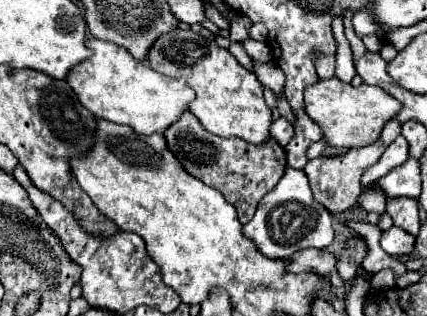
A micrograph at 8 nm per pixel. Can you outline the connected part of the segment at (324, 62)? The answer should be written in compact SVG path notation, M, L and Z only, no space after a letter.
M323 54L315 58L315 68L317 68L317 76L319 78L331 78L333 70L335 70L335 58Z

